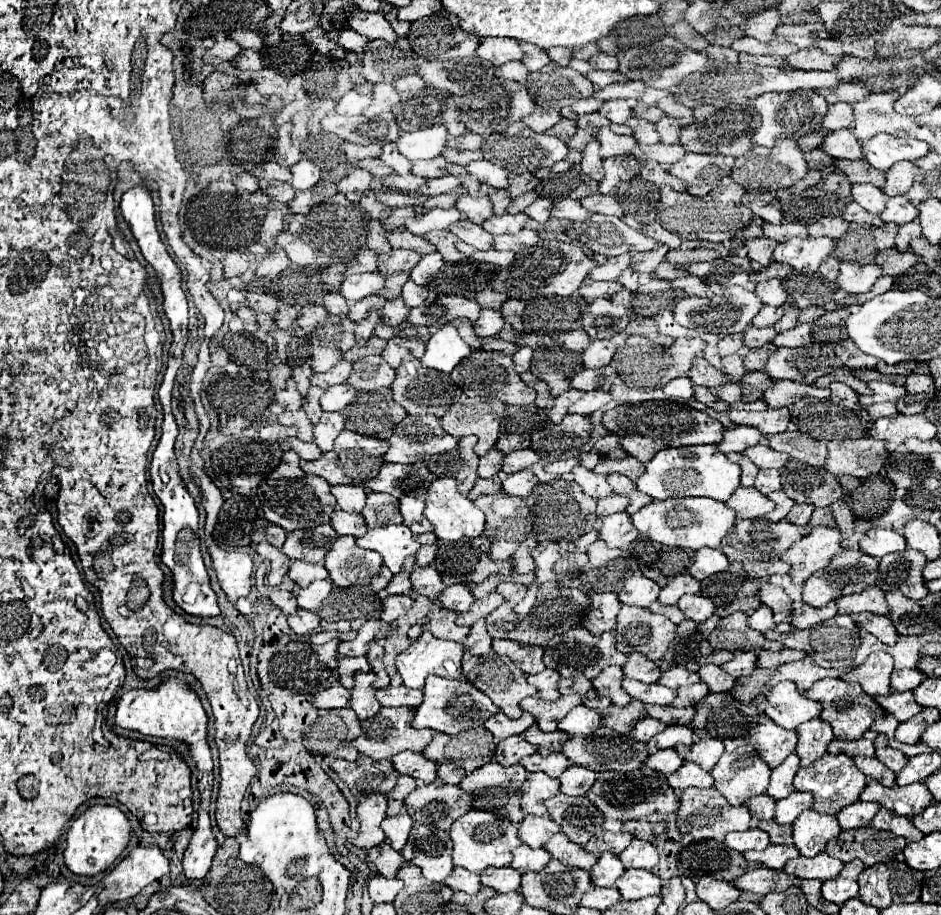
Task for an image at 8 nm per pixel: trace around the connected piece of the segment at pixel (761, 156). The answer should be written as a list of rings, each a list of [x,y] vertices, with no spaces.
[[[781,139],[775,147],[753,147],[747,155],[737,157],[733,161],[731,179],[741,183],[747,191],[775,191],[781,187],[791,187],[799,179],[803,179],[809,171],[809,165],[803,157],[803,151],[797,145],[797,139]]]

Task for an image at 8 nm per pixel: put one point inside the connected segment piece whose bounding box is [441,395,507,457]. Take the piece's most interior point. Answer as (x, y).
(481, 416)

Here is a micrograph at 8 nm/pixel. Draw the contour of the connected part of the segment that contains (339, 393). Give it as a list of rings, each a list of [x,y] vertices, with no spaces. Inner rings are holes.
[[[349,383],[333,385],[323,393],[321,407],[323,411],[345,411],[355,395],[357,395],[357,389],[353,389]]]

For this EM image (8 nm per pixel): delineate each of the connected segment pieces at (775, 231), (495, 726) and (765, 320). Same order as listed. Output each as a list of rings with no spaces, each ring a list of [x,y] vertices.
[[[765,223],[763,225],[763,235],[771,237],[777,243],[783,243],[791,237],[807,237],[807,227],[799,225],[799,223],[783,223],[783,225],[773,225],[773,223]]]
[[[497,713],[493,719],[489,719],[485,723],[485,729],[489,729],[497,739],[505,739],[509,735],[517,735],[517,733],[525,733],[529,727],[533,725],[533,719],[509,719],[505,717],[505,713]]]
[[[763,307],[753,319],[755,327],[771,327],[783,317],[783,307]]]

